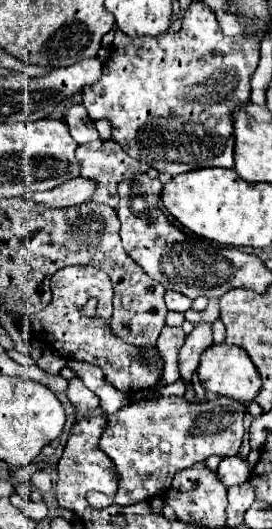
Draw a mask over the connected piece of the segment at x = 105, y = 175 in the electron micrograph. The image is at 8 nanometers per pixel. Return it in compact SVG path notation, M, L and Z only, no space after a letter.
M96 140L78 146L76 158L80 160L82 166L80 176L98 182L92 200L98 204L108 204L112 208L118 206L116 188L120 180L144 174L148 170L148 164L130 158L114 140Z

